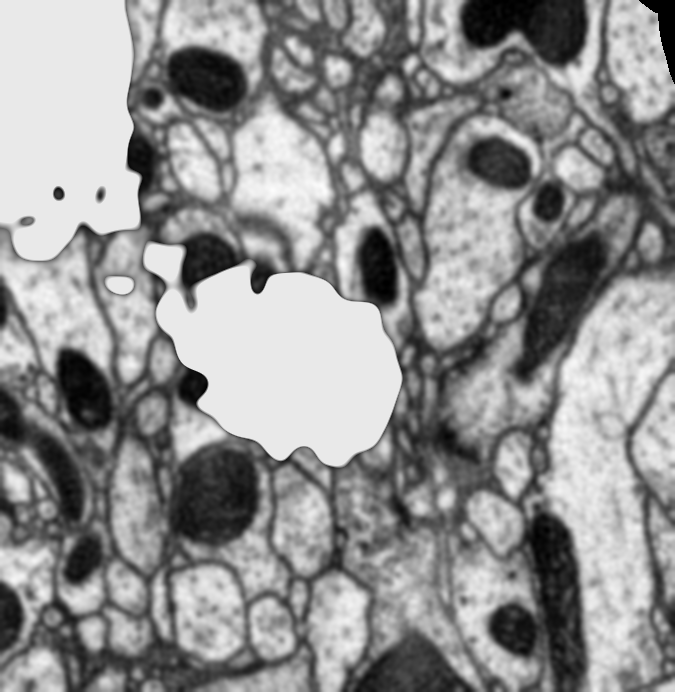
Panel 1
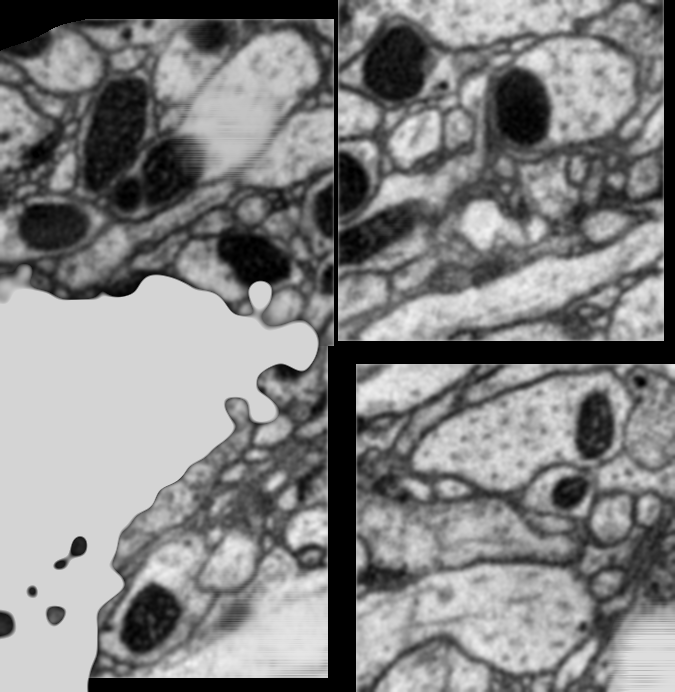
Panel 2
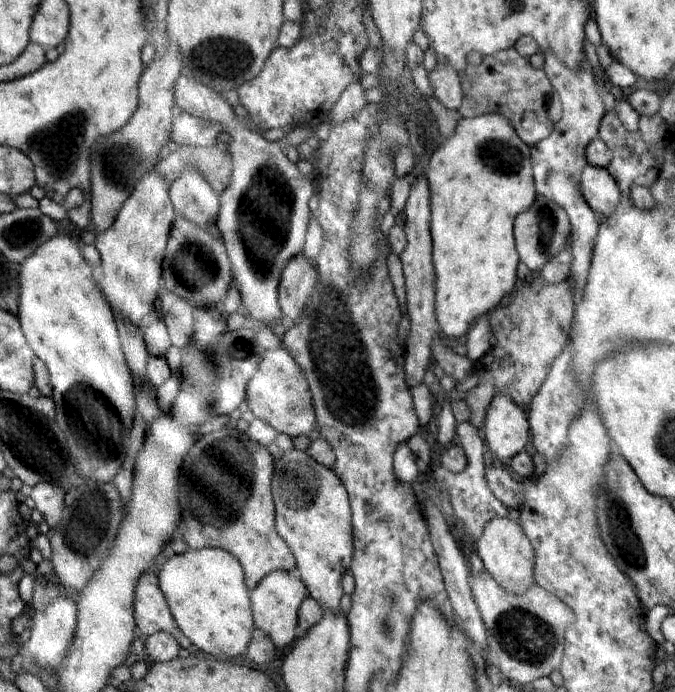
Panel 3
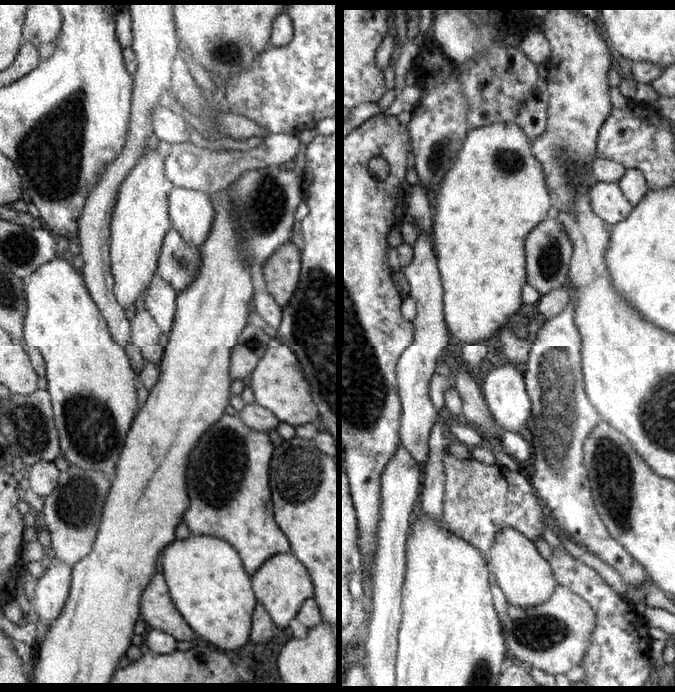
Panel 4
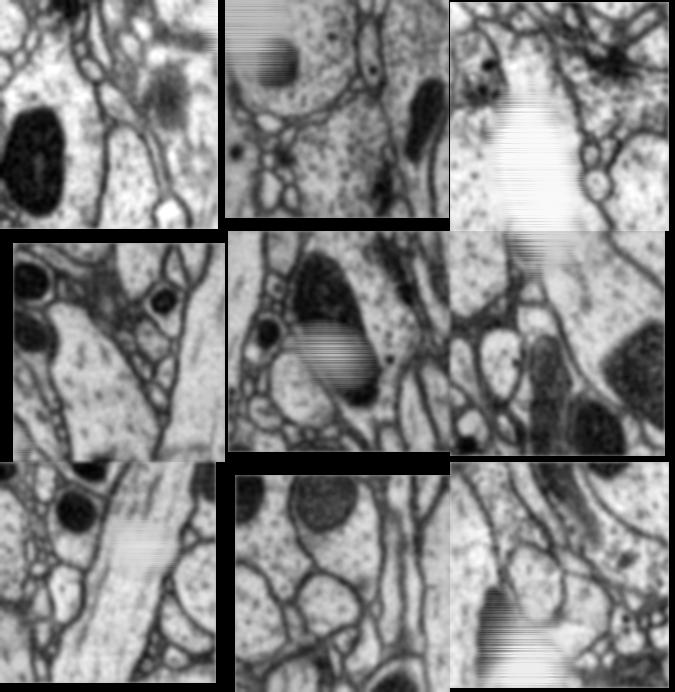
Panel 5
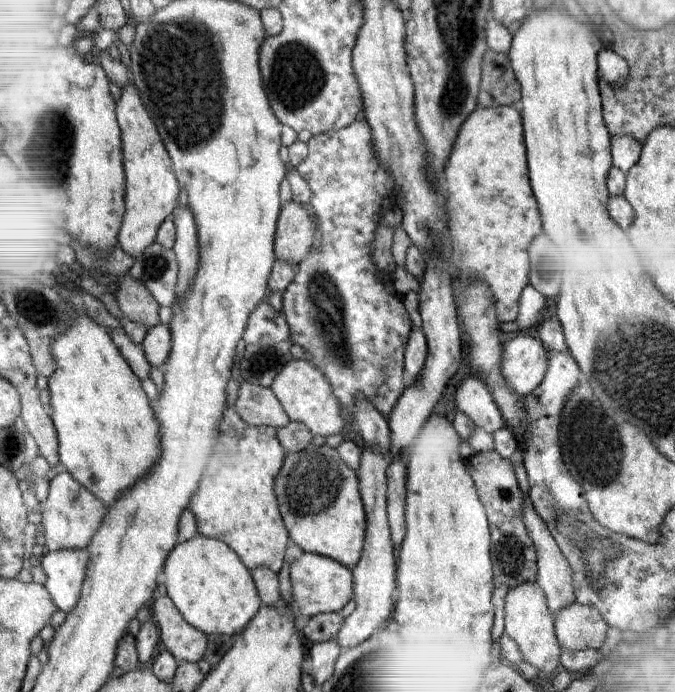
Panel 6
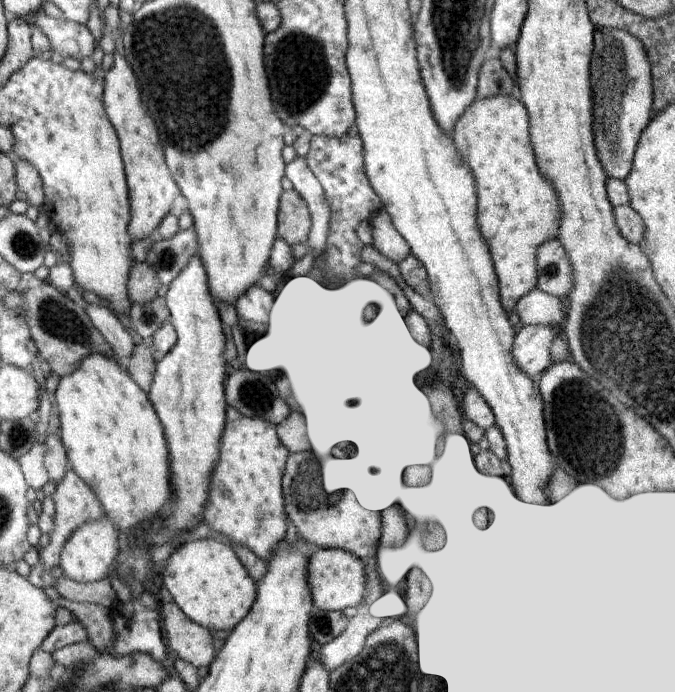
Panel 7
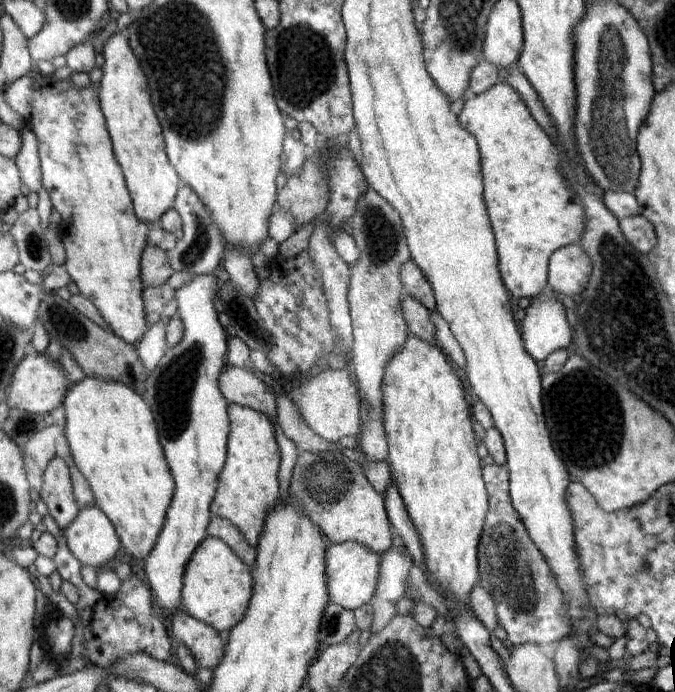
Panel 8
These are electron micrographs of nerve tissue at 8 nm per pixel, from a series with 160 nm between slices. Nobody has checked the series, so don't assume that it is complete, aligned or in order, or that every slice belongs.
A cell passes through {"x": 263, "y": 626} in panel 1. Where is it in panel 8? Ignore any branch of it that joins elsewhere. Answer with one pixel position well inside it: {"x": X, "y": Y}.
{"x": 353, "y": 570}

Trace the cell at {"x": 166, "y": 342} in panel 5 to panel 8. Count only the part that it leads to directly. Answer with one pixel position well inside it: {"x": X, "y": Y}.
{"x": 156, "y": 269}

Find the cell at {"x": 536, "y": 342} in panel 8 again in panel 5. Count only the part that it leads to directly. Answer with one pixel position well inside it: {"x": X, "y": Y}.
{"x": 500, "y": 351}

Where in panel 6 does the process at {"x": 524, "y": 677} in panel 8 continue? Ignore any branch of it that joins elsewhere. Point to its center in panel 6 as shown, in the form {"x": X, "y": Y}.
{"x": 528, "y": 619}

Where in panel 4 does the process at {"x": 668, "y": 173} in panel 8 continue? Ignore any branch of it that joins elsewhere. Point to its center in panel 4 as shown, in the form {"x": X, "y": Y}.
{"x": 665, "y": 260}

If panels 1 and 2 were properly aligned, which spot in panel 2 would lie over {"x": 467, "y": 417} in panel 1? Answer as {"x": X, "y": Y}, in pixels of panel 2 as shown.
{"x": 321, "y": 479}

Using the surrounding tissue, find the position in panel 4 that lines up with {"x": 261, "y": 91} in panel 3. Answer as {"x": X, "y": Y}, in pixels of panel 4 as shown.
{"x": 258, "y": 96}

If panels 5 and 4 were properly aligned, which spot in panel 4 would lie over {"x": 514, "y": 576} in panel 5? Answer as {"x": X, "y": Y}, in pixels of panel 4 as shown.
{"x": 509, "y": 585}

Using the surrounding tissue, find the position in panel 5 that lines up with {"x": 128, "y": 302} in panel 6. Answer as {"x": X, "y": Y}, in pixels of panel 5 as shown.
{"x": 138, "y": 328}

